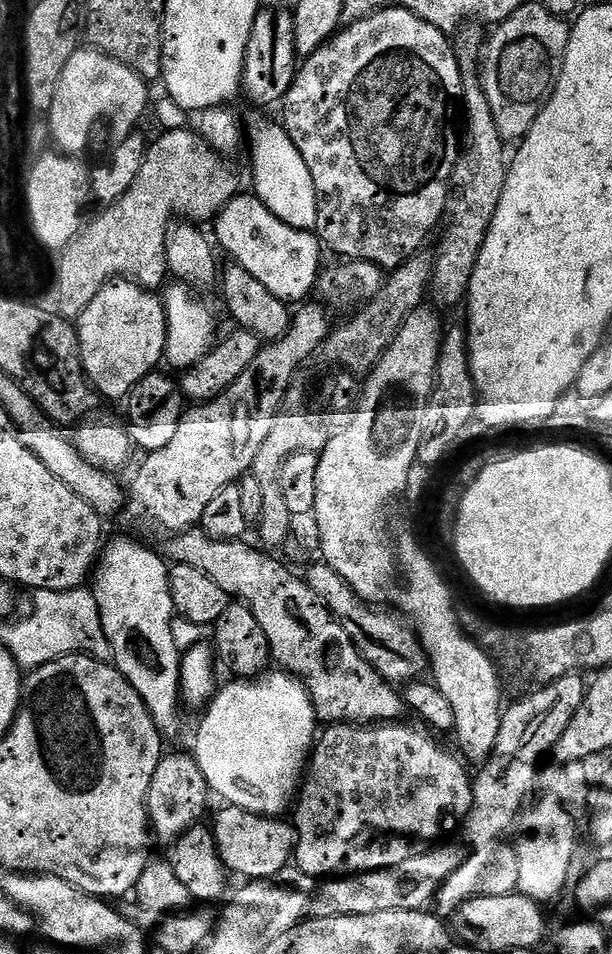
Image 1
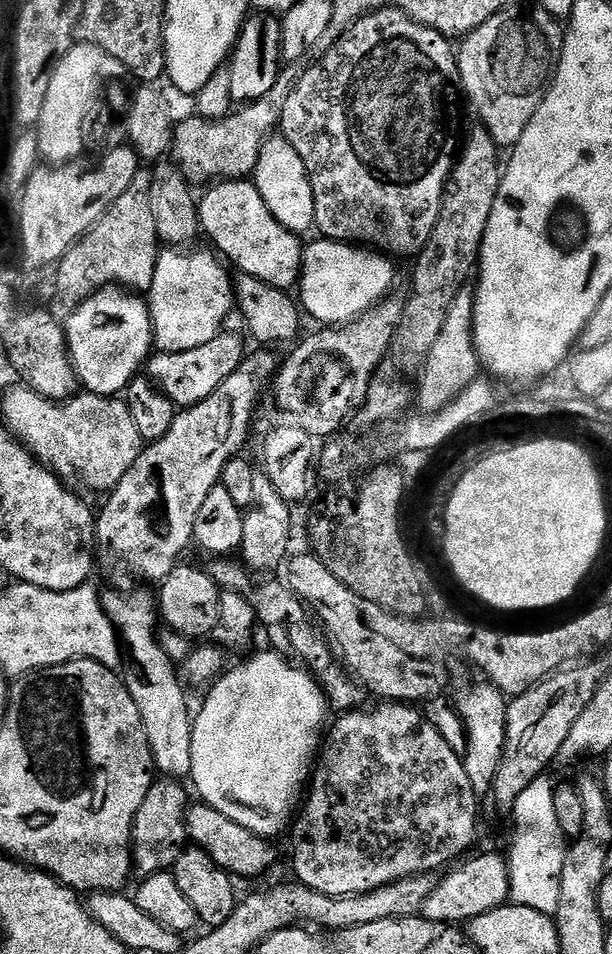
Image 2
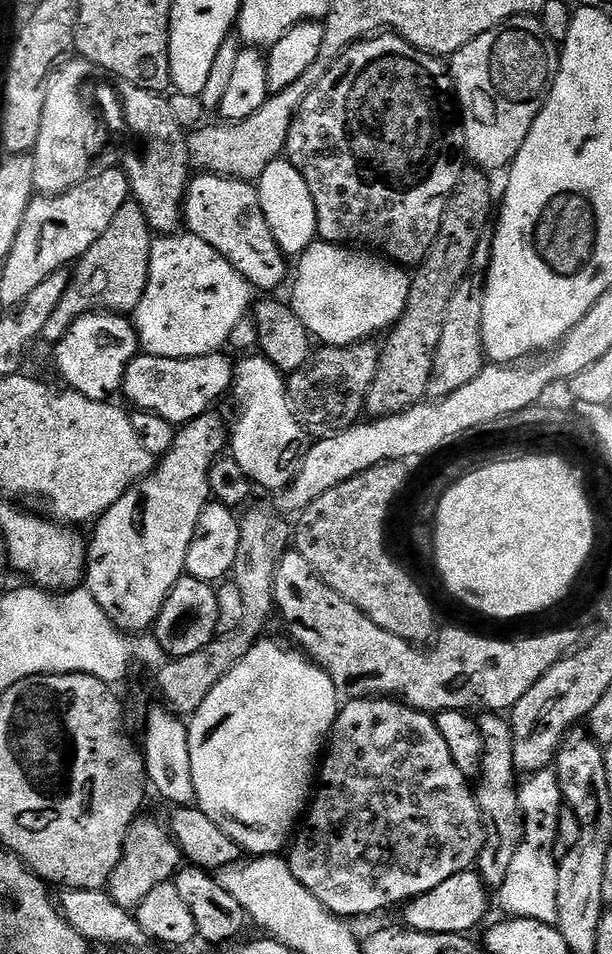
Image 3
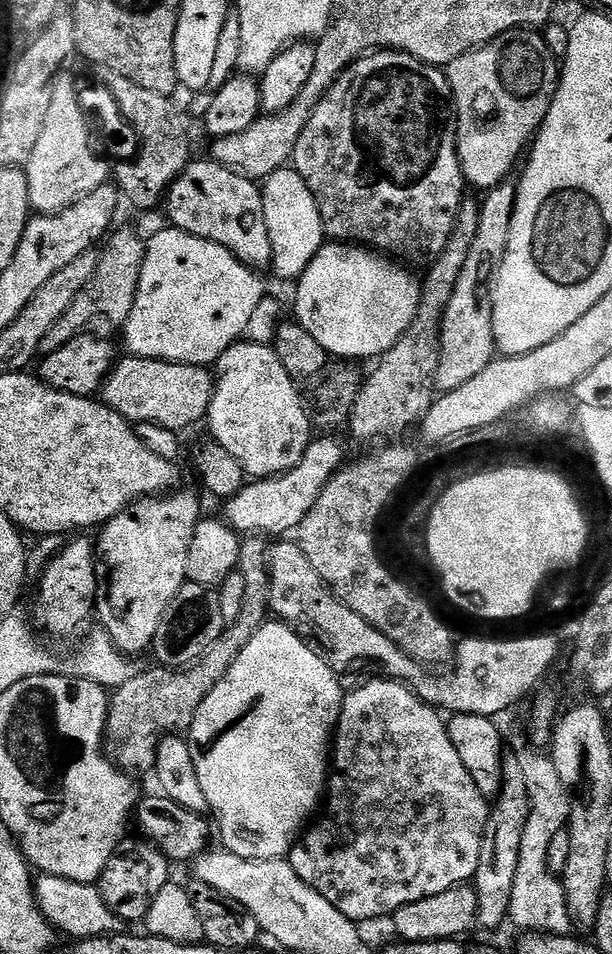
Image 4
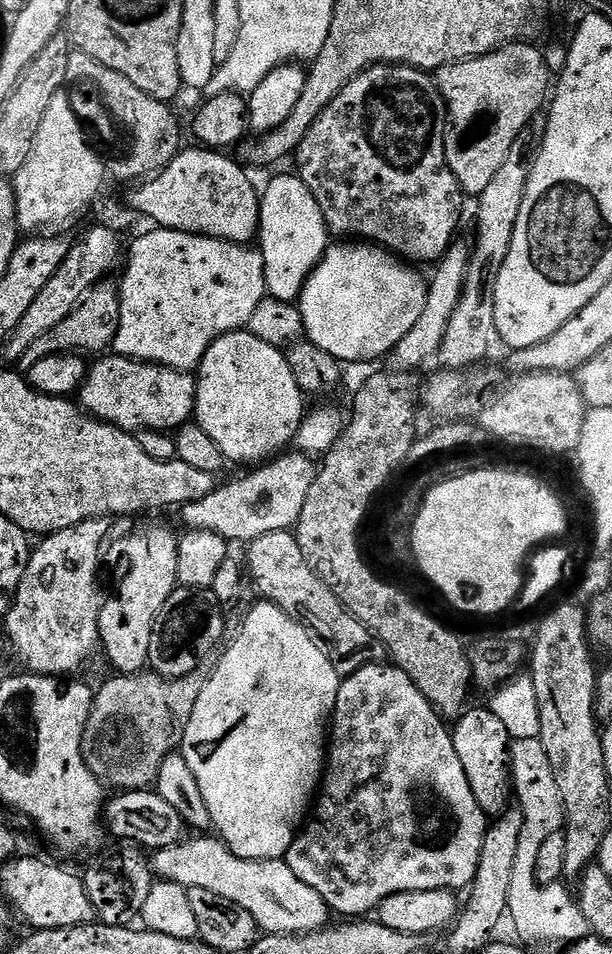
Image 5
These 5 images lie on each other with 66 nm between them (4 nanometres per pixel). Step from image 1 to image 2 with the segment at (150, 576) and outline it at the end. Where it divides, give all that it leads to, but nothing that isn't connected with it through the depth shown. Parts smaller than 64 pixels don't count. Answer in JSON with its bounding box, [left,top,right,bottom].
[102,596,193,782]

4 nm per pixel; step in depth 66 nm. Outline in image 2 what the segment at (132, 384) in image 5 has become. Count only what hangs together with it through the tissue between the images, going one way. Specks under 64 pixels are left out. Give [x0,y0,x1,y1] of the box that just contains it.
[146,331,246,409]

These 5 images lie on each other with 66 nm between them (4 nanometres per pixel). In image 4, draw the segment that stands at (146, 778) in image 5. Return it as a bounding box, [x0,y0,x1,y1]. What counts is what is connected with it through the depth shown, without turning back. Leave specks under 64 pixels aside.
[102,534,272,774]

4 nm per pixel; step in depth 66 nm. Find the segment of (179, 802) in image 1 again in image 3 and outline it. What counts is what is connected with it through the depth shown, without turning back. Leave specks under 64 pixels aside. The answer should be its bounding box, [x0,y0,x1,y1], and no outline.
[107,814,181,910]

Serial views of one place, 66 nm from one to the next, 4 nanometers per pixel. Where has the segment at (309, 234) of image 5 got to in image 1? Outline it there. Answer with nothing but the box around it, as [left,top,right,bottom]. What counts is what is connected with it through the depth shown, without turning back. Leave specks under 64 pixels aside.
[252,123,316,230]

